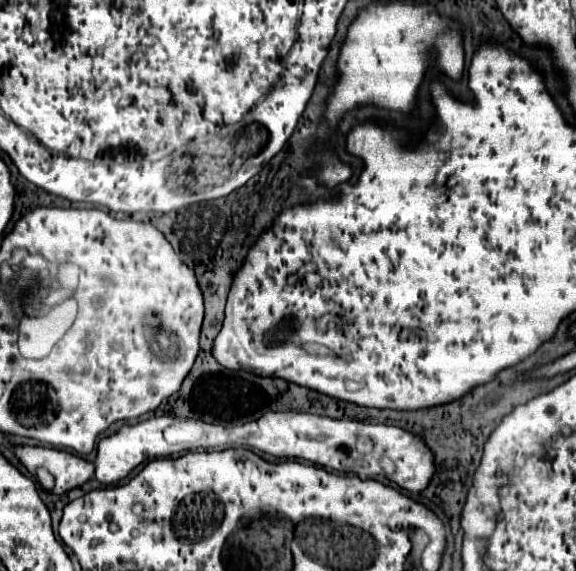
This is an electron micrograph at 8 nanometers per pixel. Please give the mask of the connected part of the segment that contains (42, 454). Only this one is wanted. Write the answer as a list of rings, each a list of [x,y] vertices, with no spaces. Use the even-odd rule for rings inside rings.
[[[16,446],[16,458],[28,468],[30,474],[36,474],[36,468],[42,466],[54,476],[54,494],[68,492],[80,484],[84,484],[94,474],[94,464],[74,456],[66,450],[56,448],[40,448],[40,446]]]

